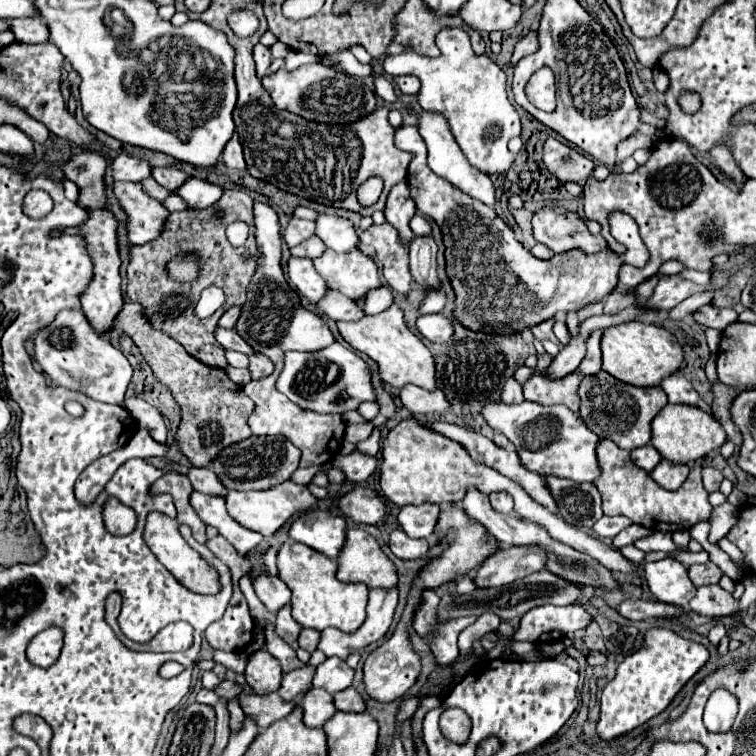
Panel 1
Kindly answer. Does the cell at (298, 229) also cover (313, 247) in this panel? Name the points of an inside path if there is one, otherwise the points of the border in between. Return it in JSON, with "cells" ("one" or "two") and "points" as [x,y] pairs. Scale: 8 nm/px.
{"cells":"two","points":[[290,249],[294,248],[295,246],[298,246],[299,244],[302,244],[305,240],[308,240],[309,238],[315,237],[316,235]]}

